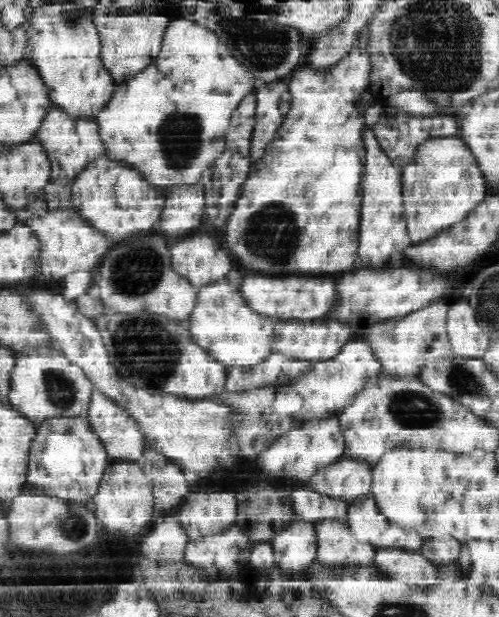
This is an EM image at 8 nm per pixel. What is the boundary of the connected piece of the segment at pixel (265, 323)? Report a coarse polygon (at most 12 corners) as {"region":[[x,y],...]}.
{"region":[[240,282],[199,287],[187,325],[227,367],[273,350],[276,318]]}

